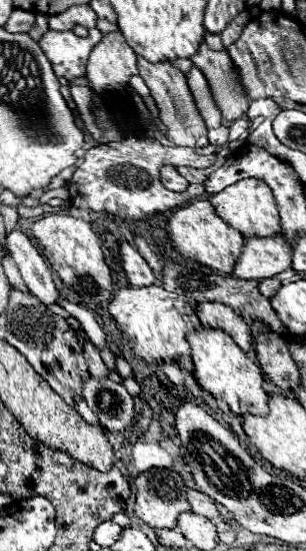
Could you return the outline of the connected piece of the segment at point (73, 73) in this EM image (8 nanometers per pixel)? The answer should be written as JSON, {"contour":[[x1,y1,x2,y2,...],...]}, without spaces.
{"contour":[[89,29,87,37,77,37,73,31,47,31,39,45,53,65,57,77,73,79,85,75,85,65,91,49,101,41,101,31]]}

